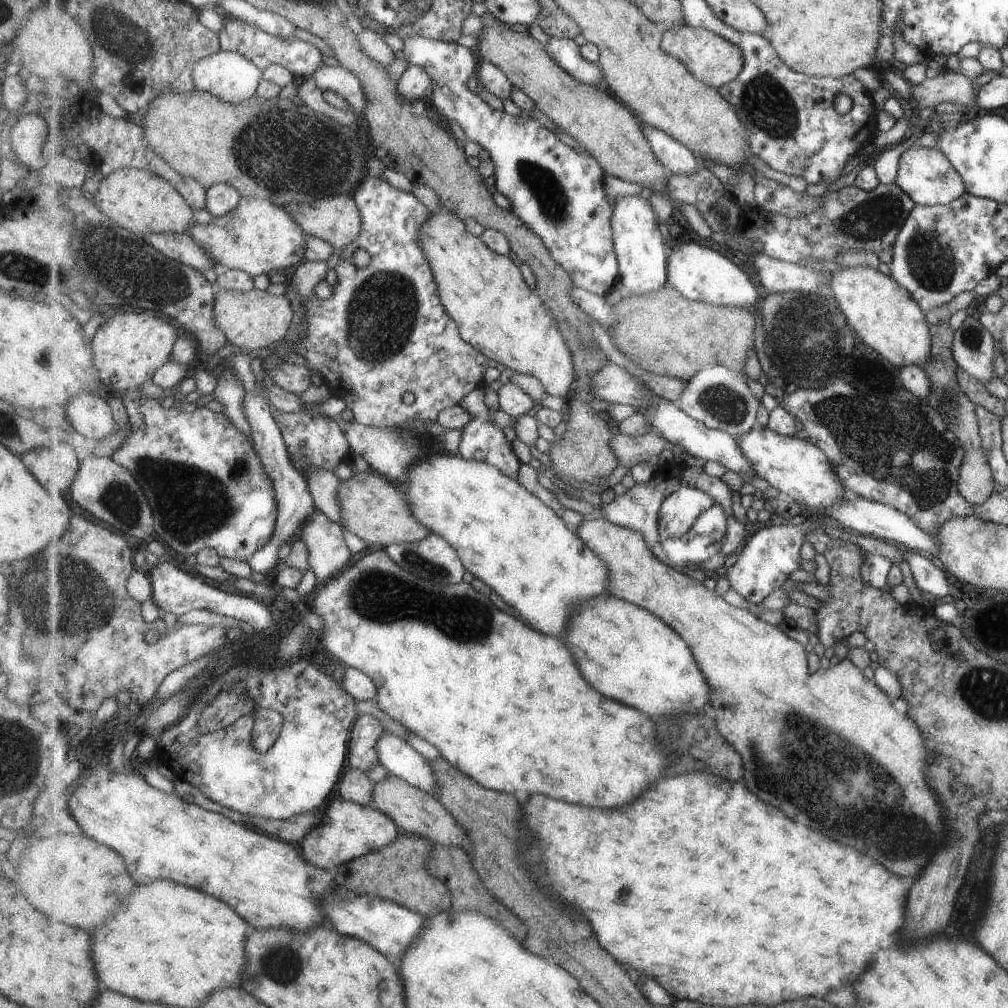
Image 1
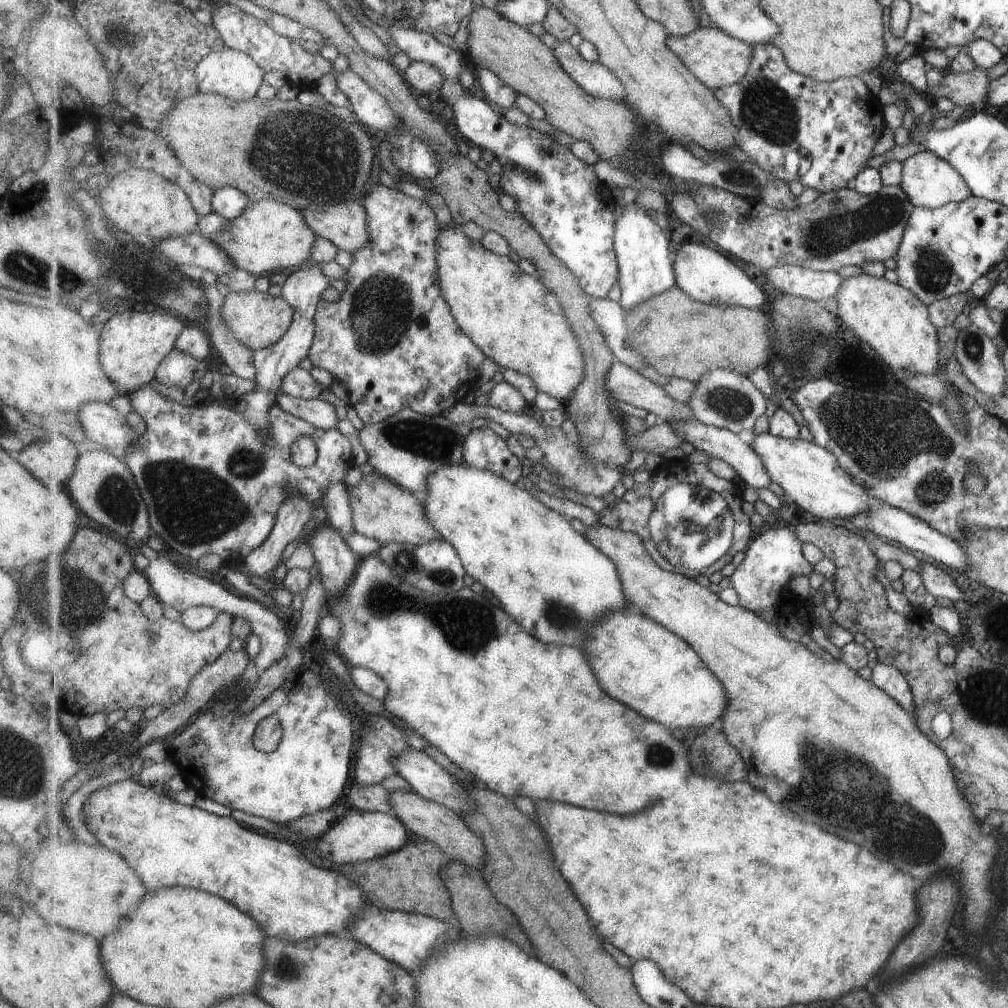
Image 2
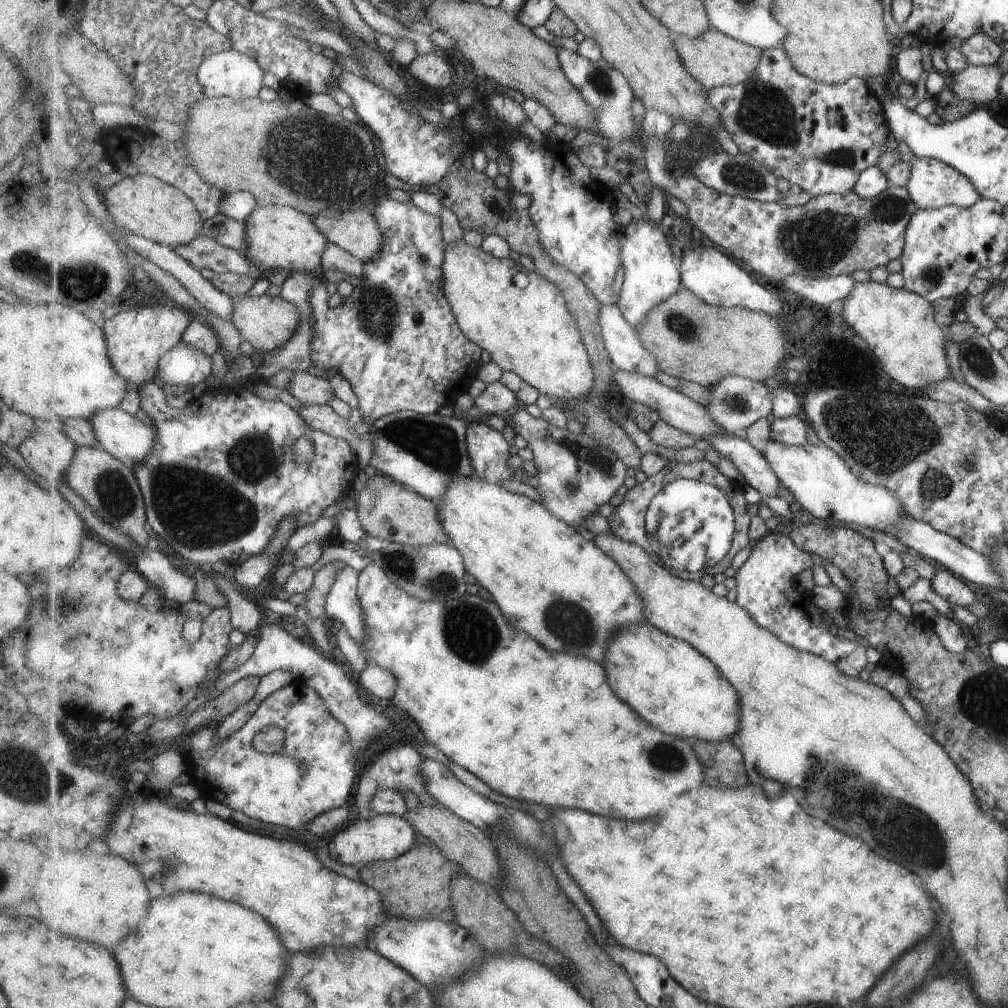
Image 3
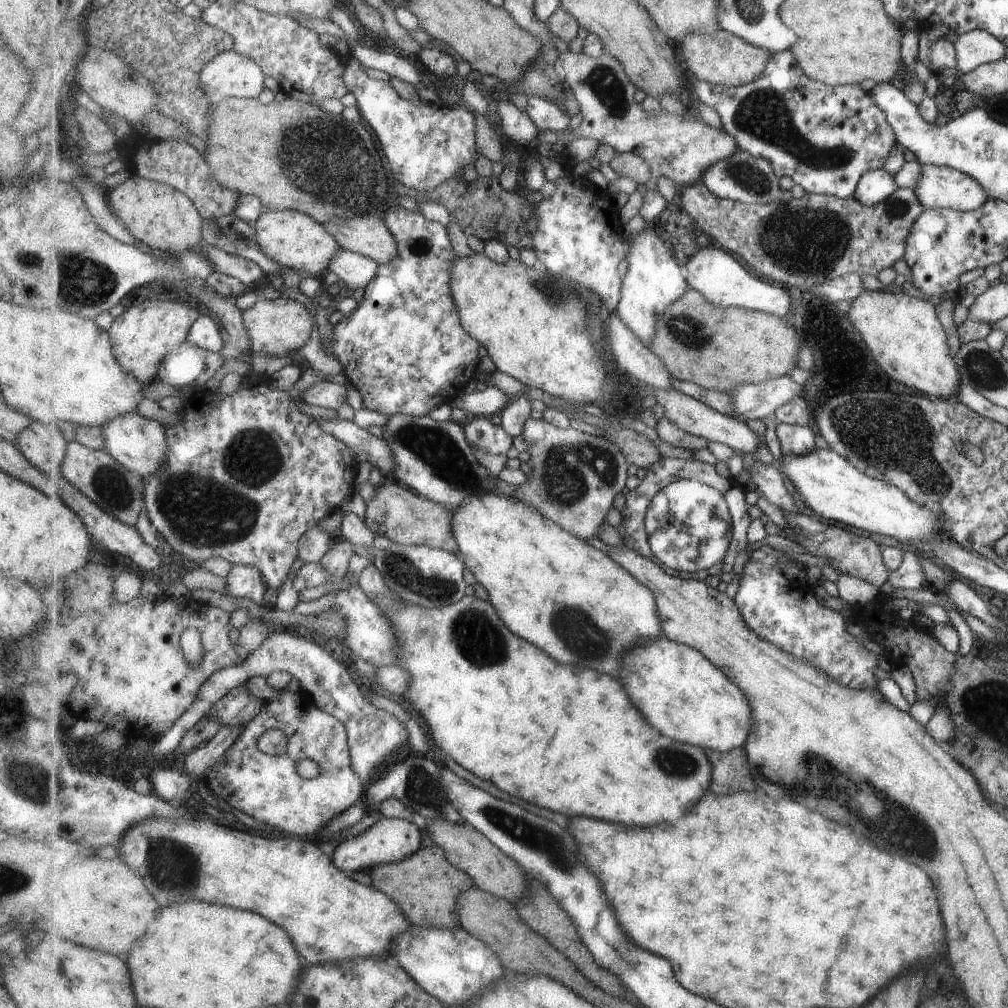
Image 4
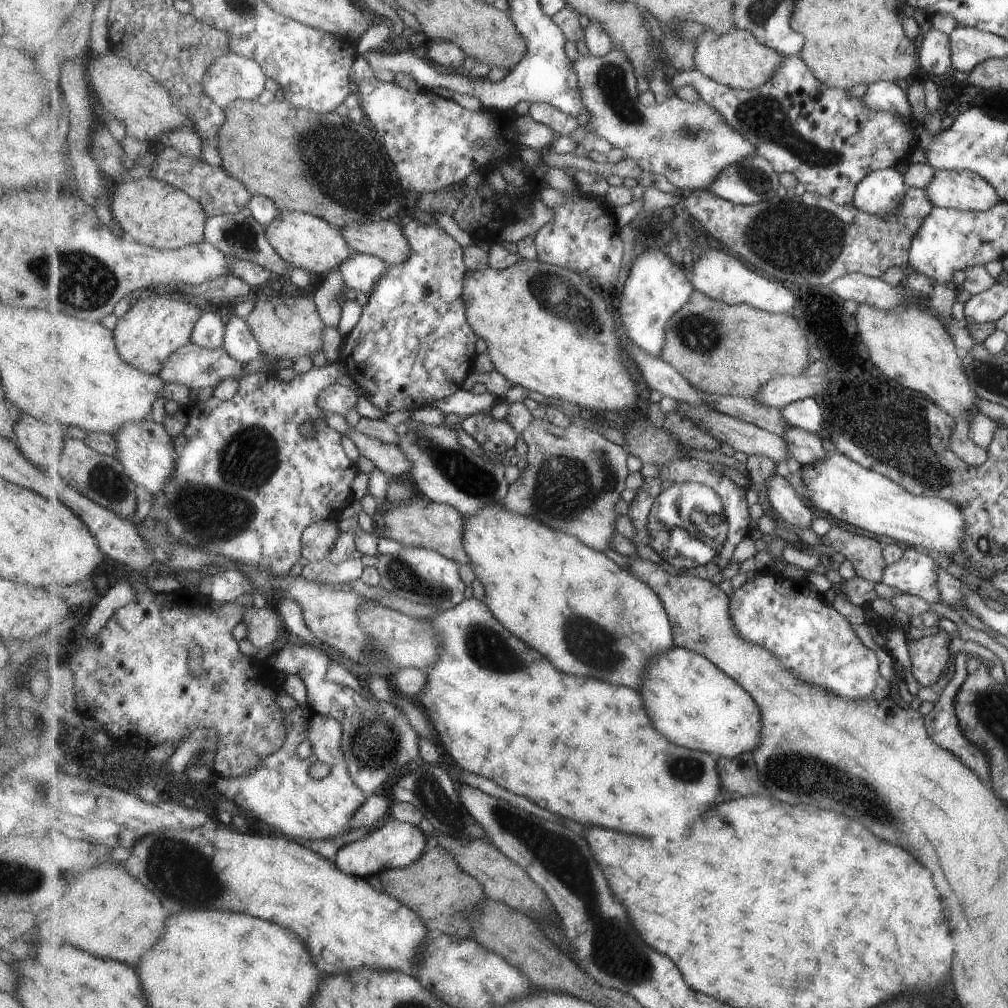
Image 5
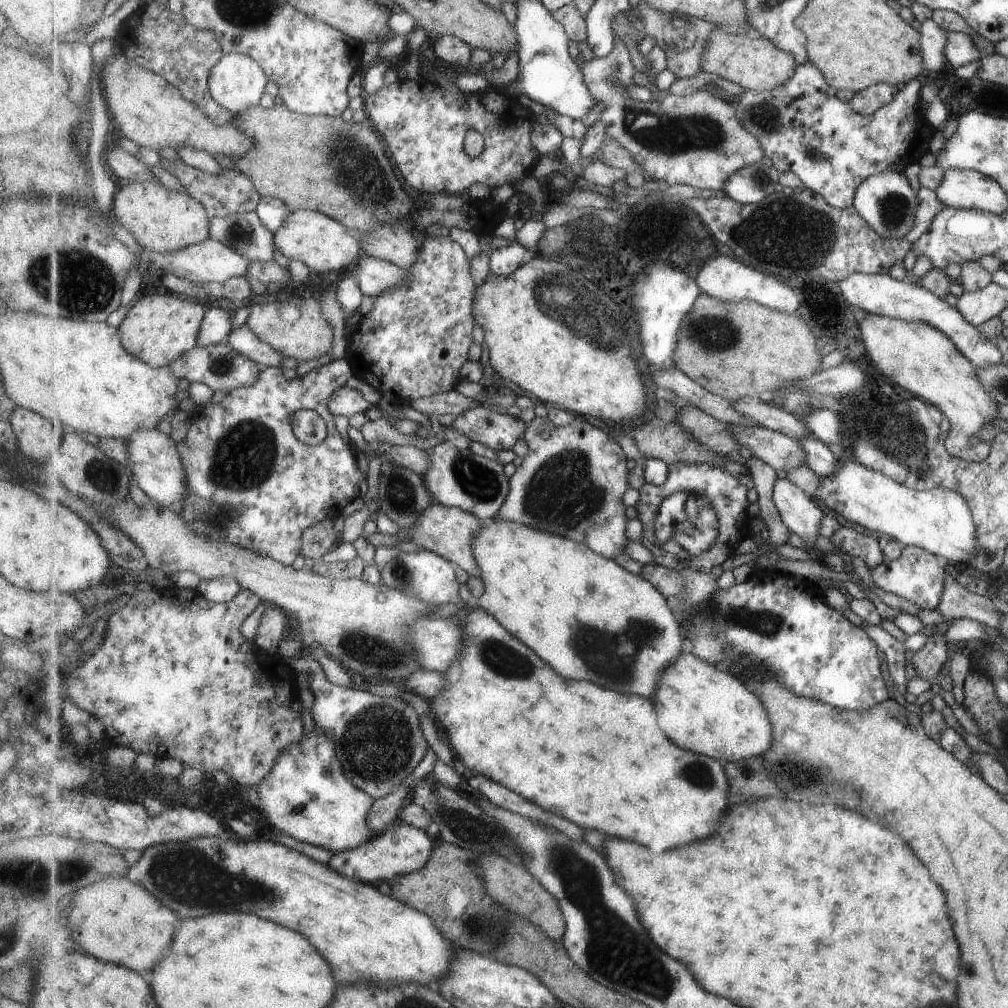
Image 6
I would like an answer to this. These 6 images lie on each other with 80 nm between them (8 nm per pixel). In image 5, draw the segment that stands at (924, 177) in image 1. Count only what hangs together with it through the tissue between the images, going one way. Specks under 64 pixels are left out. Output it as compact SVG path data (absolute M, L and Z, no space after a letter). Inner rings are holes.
M935 169L931 182L922 190L927 192L933 207L983 211L1000 201L995 187L989 186L979 174L965 170Z

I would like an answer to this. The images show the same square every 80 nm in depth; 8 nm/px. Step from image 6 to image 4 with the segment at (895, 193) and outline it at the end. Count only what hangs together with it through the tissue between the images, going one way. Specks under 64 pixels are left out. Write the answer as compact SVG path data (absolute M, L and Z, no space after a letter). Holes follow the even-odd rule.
M881 169L867 170L857 182L853 198L861 206L873 206L888 198L889 194L897 190L897 184L893 175Z

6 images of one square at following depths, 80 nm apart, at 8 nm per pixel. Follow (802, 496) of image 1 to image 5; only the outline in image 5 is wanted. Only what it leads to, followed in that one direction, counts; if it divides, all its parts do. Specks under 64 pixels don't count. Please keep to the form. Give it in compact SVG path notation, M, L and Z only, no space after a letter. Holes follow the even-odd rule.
M839 451L828 452L825 458L817 461L815 464L798 464L793 468L800 470L802 482L805 484L809 500L818 511L823 515L831 514L849 525L857 526L869 534L878 534L893 538L895 542L901 542L907 546L915 546L920 550L933 550L939 554L953 556L959 551L959 546L963 544L963 536L967 530L967 520L963 516L960 508L951 501L943 500L937 497L927 497L925 495L909 494L904 488L894 483L891 479L885 478L879 473L867 470L853 462L852 458L842 455Z

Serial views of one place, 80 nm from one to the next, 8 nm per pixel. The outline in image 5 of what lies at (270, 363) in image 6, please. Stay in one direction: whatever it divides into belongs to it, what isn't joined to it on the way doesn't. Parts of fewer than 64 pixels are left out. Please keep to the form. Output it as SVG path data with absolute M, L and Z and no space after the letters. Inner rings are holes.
M232 313L227 319L225 350L243 363L257 360L260 356L263 358L265 350L261 350L257 336L251 334L246 318Z

